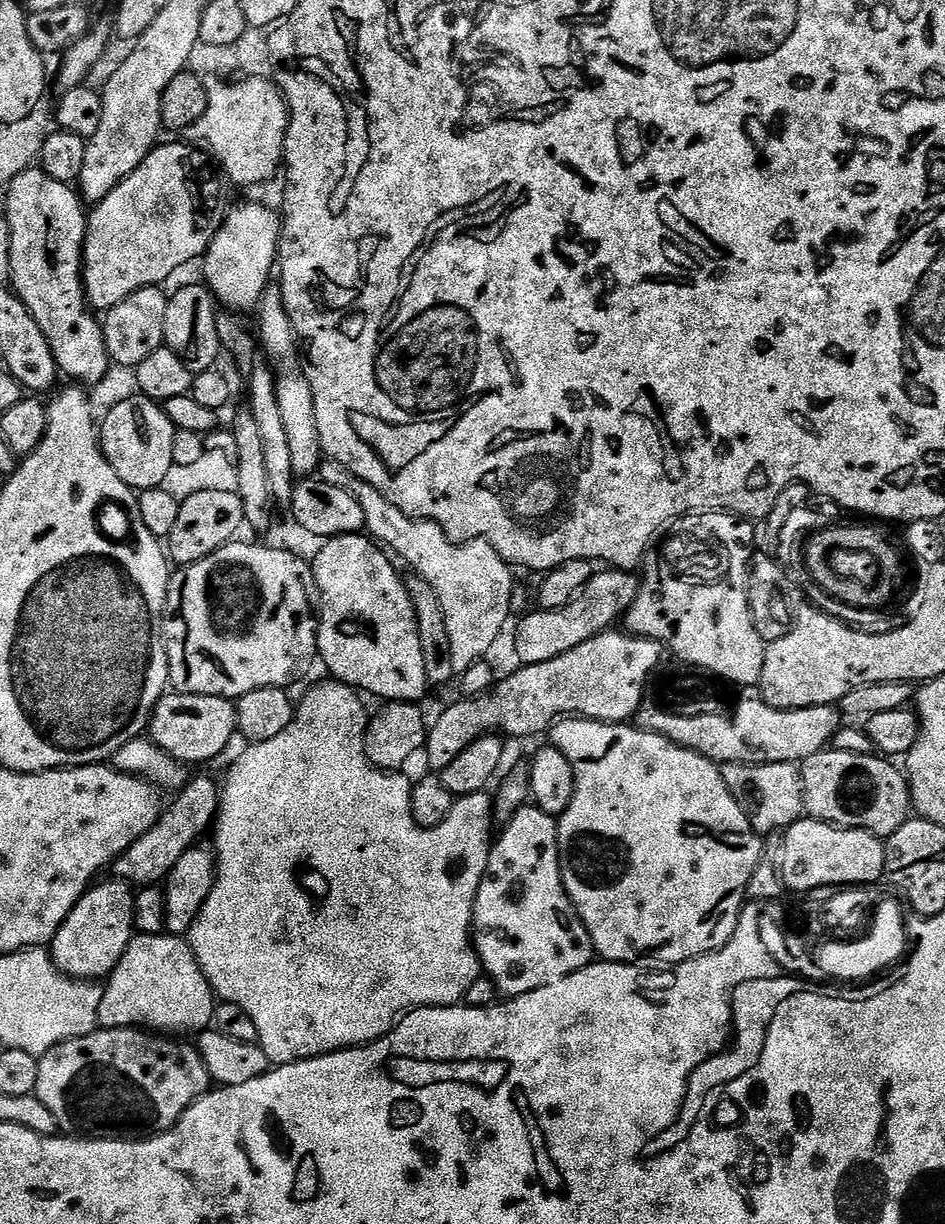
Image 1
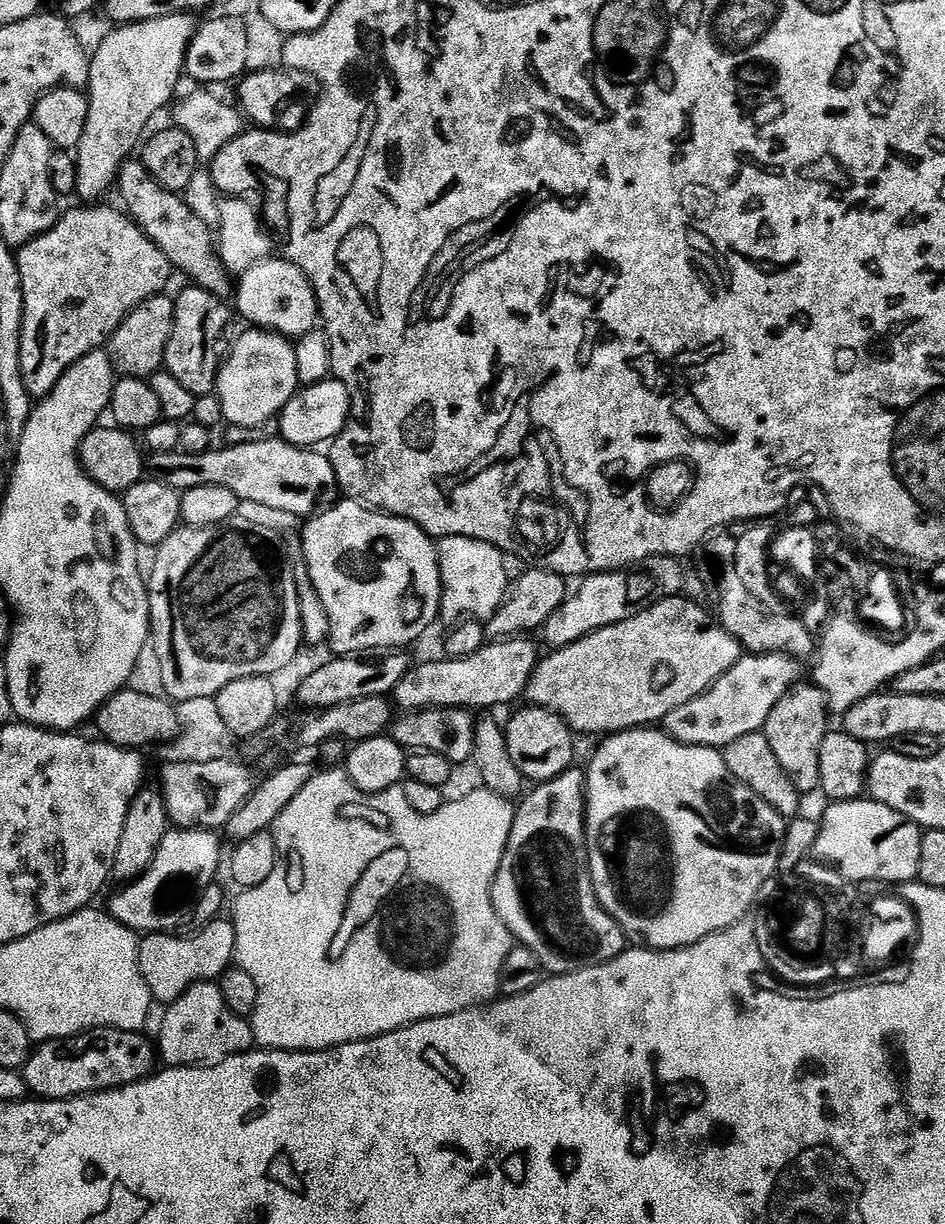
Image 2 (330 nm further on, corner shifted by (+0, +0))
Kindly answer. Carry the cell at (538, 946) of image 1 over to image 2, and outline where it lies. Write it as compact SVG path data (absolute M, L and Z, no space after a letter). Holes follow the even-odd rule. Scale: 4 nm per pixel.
M573 766L558 778L535 785L532 793L519 801L510 842L502 866L492 883L492 905L510 930L516 944L524 944L542 962L545 973L565 976L567 972L586 970L617 960L626 950L626 933L614 917L598 902L590 878L588 843L586 842L586 776Z

